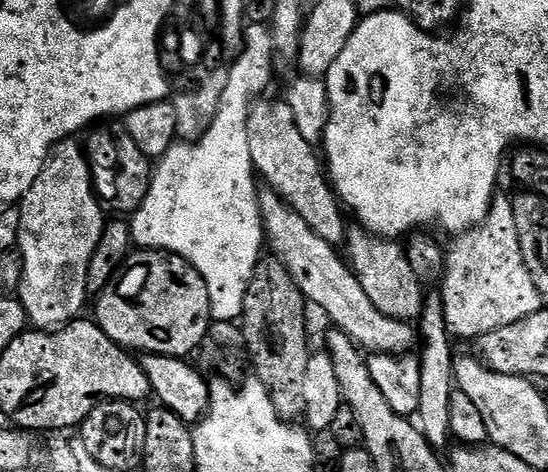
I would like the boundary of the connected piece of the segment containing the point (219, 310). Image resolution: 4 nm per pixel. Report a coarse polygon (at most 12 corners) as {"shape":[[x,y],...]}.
{"shape":[[248,23],[217,118],[154,165],[140,249],[201,274],[234,323],[264,249],[247,109],[271,84]]}

